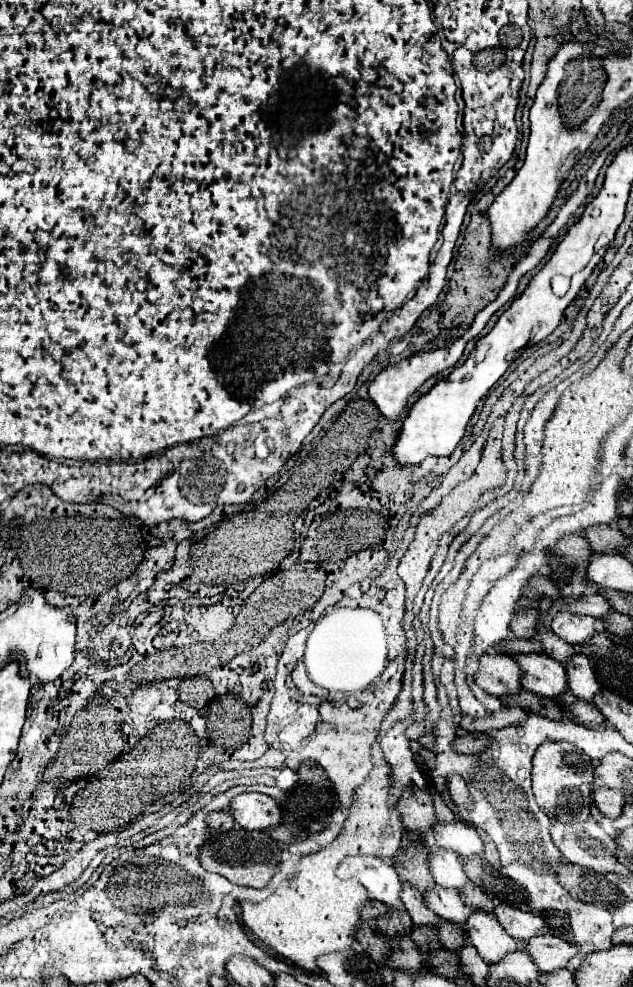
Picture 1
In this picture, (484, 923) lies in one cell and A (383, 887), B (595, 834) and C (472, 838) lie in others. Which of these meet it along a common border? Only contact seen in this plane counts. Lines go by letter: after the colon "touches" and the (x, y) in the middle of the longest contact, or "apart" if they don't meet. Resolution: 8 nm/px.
A: apart
B: apart
C: apart

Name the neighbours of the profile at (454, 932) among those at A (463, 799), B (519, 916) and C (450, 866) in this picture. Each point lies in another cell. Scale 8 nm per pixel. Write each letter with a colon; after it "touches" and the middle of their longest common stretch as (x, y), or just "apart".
A: apart
B: apart
C: apart

